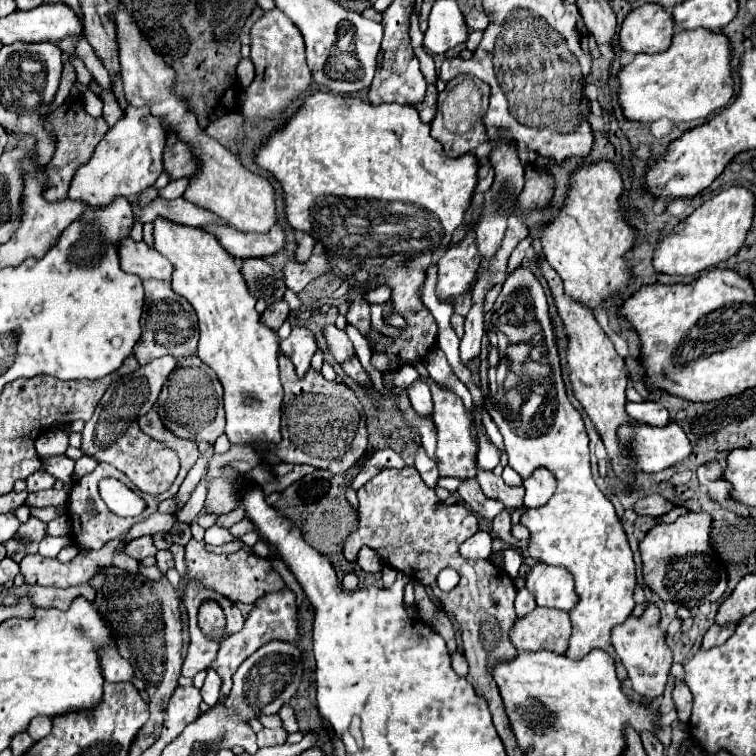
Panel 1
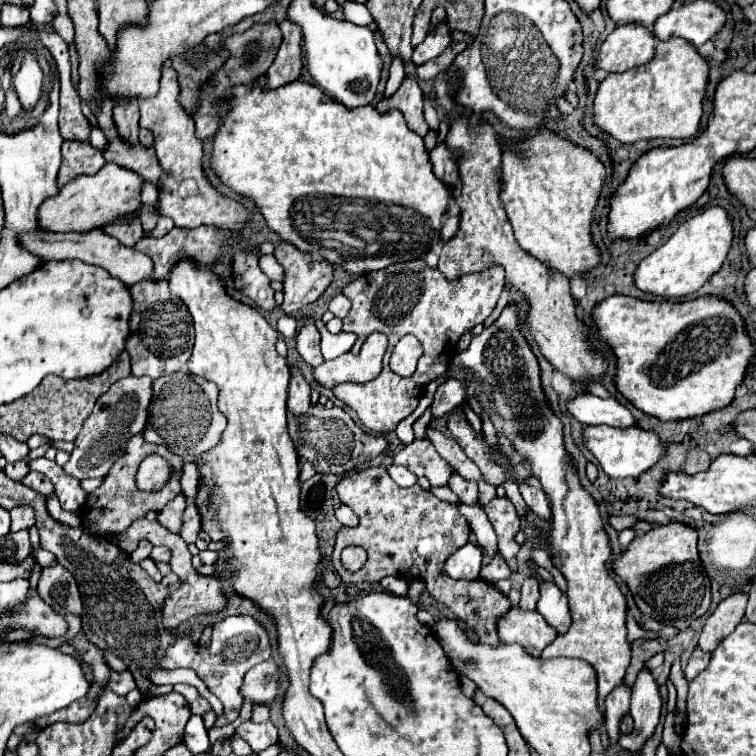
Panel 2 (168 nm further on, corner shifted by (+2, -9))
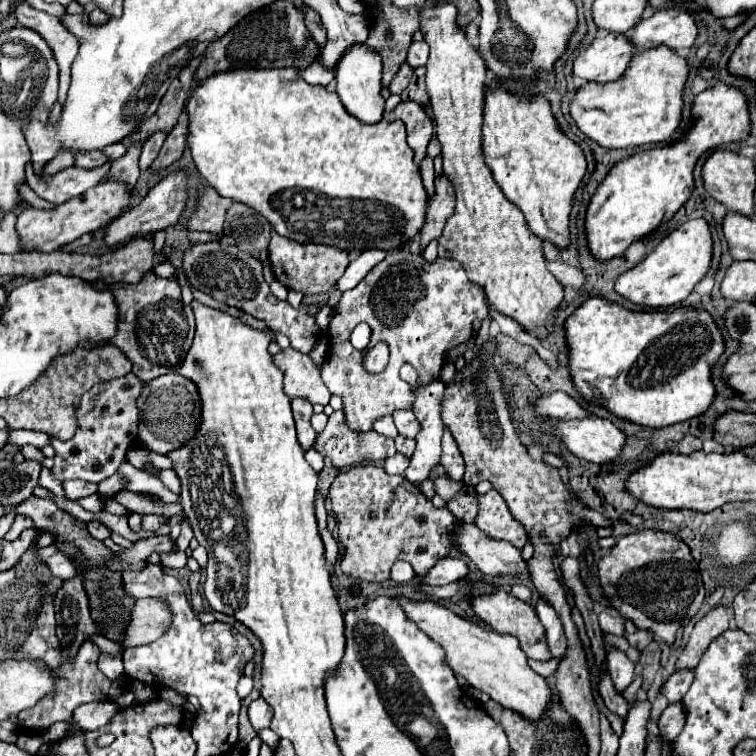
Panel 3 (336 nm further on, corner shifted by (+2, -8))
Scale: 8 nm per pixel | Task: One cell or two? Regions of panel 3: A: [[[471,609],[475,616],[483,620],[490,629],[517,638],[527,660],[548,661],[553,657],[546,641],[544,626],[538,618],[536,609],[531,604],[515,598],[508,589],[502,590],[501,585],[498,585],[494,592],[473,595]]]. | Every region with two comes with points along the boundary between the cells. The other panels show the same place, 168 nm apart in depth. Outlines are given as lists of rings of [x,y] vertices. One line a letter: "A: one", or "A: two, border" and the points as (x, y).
A: one

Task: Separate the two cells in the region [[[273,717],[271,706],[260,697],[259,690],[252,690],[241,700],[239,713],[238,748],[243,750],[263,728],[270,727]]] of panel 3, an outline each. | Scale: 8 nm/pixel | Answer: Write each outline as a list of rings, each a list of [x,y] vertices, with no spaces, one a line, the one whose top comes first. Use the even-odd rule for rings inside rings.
[[[252,690],[248,696],[241,700],[241,712],[239,713],[239,733],[238,733],[238,748],[243,750],[247,744],[257,735],[254,727],[248,719],[247,709],[252,700],[257,700],[260,697],[259,690]]]
[[[258,697],[257,700],[252,700],[248,706],[247,713],[251,726],[254,727],[256,733],[262,731],[263,728],[270,727],[273,710],[271,709],[271,706],[266,703],[264,698]]]

